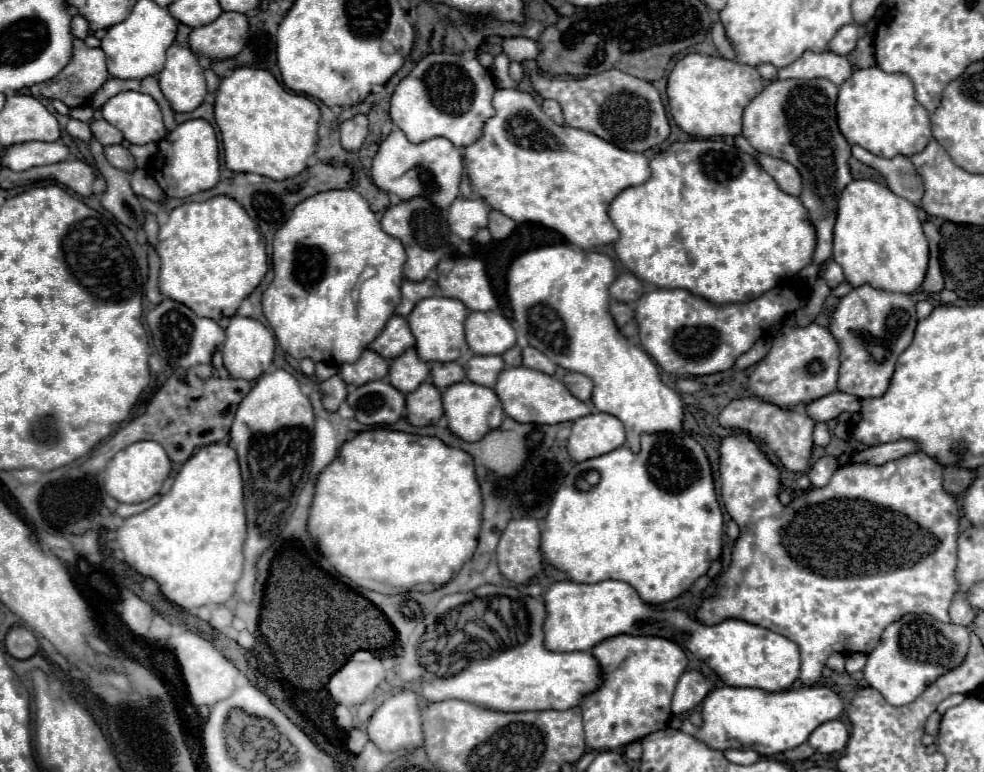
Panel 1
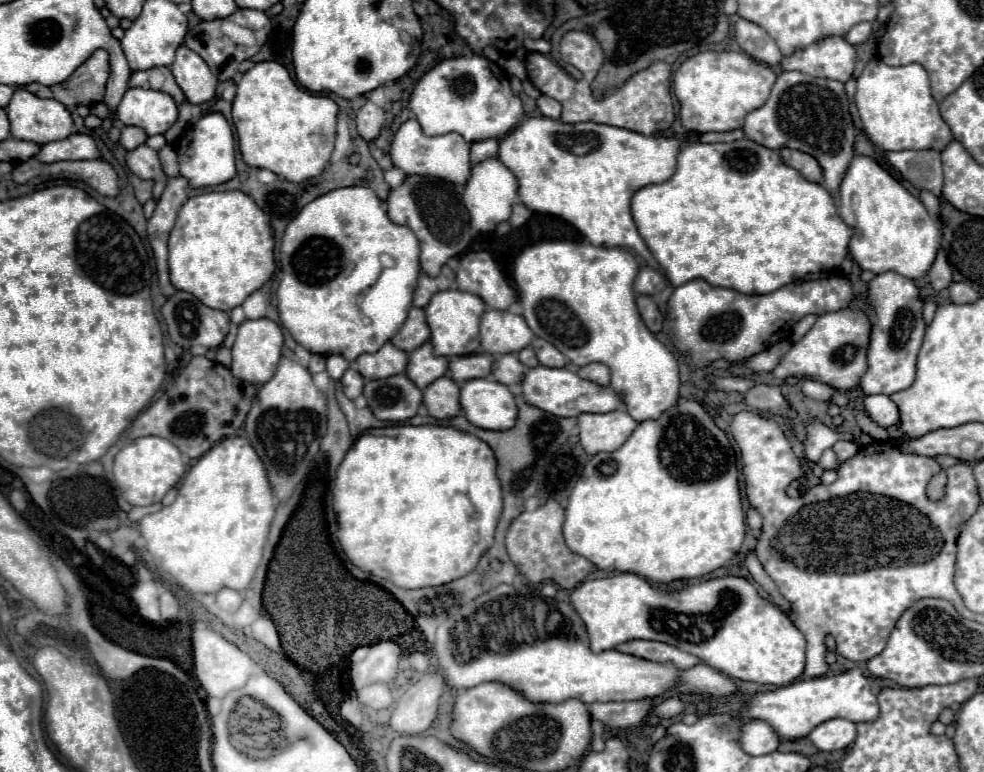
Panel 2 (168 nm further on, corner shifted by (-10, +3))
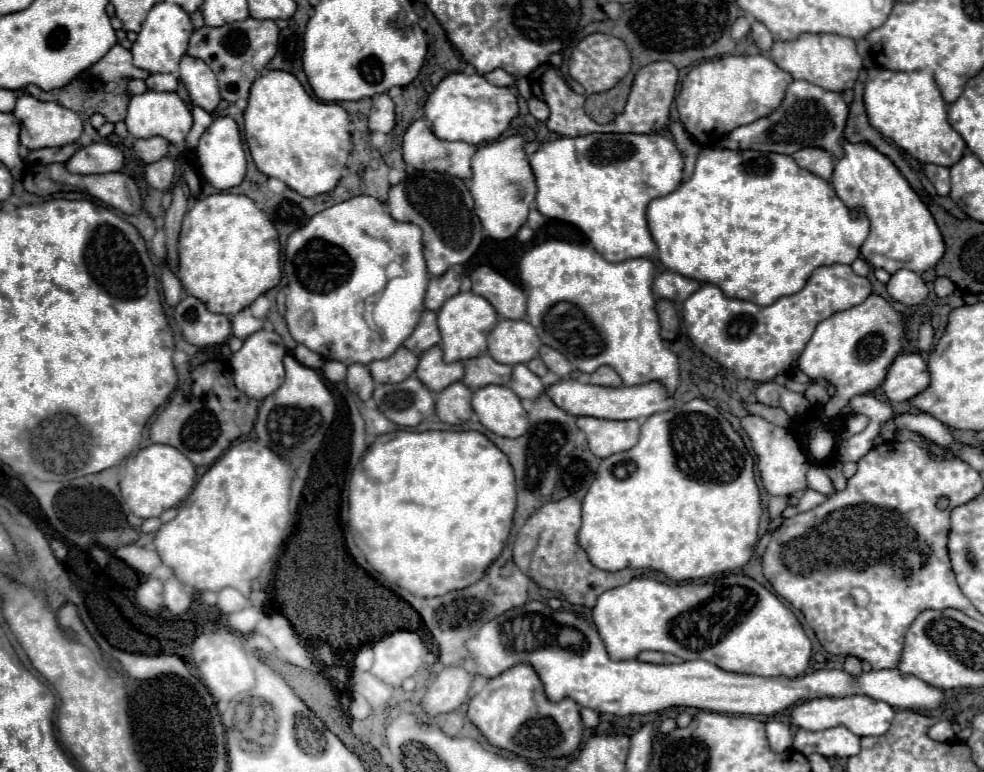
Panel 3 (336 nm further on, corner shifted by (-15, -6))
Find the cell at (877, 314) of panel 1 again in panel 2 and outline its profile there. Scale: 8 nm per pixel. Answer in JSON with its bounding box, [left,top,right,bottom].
[859,271,925,395]

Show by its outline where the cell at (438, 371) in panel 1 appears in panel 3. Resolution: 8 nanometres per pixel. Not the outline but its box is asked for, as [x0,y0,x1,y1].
[464,356,512,390]

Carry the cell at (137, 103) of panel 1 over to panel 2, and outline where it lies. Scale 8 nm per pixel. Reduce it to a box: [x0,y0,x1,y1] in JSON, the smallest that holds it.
[117,89,177,135]

